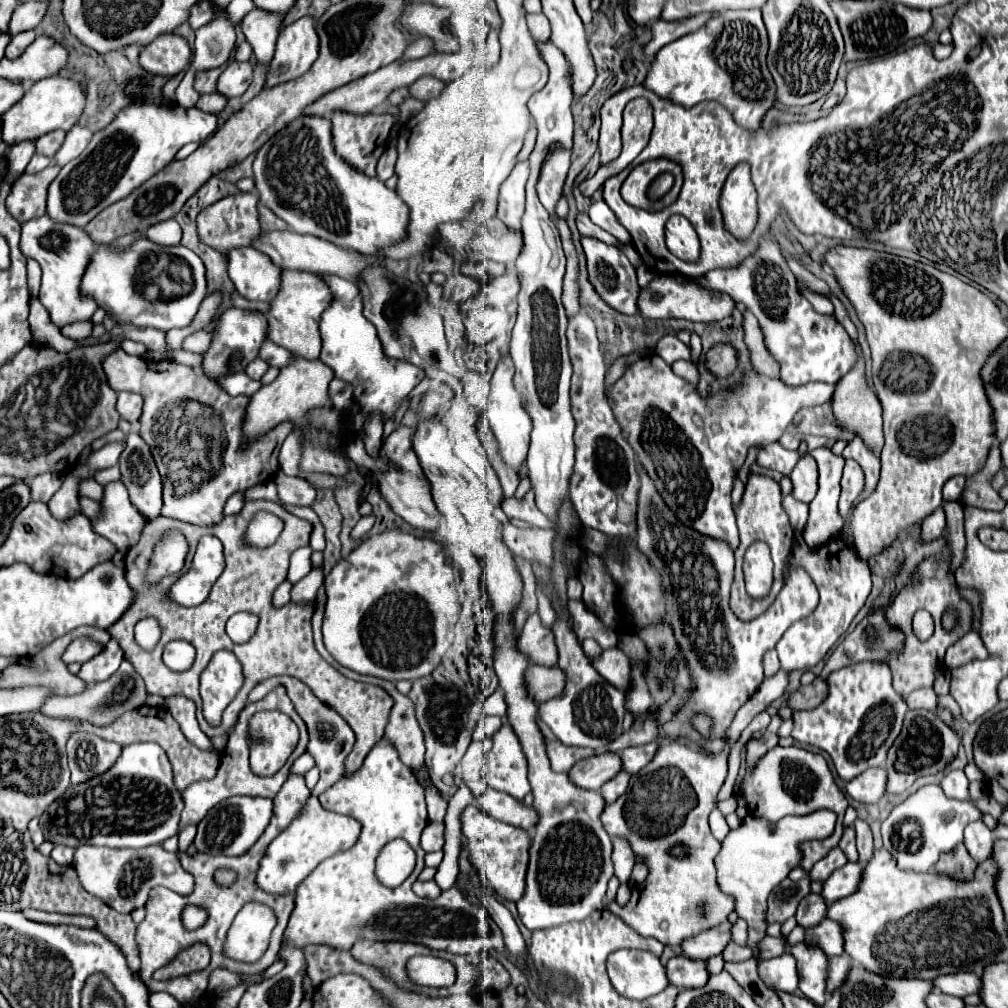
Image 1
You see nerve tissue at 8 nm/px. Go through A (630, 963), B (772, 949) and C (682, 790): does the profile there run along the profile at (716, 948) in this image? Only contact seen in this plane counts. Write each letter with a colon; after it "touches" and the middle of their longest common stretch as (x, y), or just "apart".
A: apart
B: apart
C: touches (701, 932)

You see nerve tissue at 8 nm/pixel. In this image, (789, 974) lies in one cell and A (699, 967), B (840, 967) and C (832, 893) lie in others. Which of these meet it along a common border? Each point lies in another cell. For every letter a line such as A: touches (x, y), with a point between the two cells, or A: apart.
A: apart
B: apart
C: apart

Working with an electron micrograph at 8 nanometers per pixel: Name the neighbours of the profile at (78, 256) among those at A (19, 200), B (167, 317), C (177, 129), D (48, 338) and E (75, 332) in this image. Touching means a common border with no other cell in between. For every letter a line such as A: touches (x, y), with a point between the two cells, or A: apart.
A: touches (33, 219)
B: touches (83, 276)
C: touches (64, 222)
D: touches (48, 313)
E: touches (75, 322)

